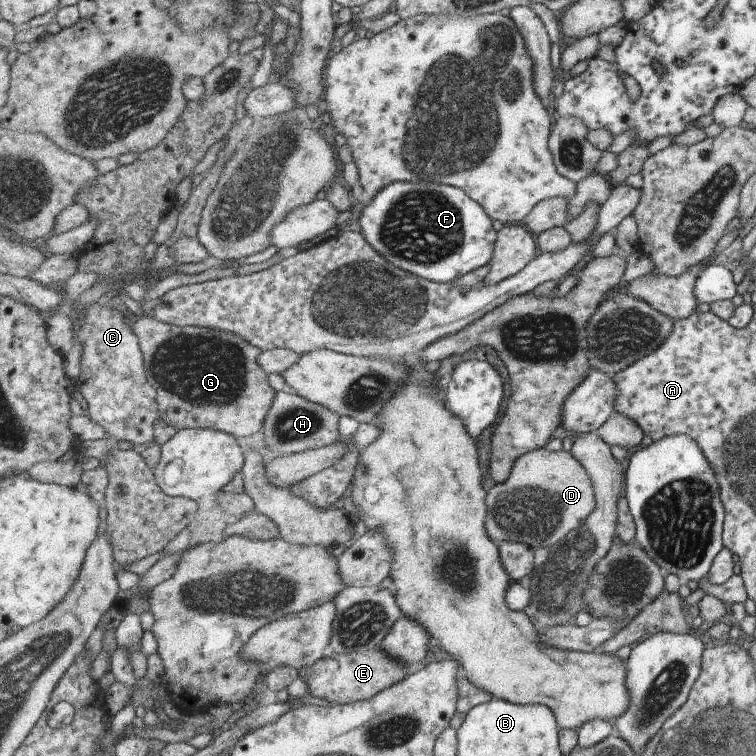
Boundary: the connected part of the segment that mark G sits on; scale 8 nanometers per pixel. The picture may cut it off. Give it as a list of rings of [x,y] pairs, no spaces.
[[[156,317],[134,319],[133,327],[145,352],[149,379],[158,389],[161,418],[168,425],[173,426],[177,432],[184,429],[207,429],[224,431],[237,437],[250,436],[262,430],[273,410],[278,392],[271,383],[271,374],[260,364],[261,348],[234,333],[206,327],[182,328]]]

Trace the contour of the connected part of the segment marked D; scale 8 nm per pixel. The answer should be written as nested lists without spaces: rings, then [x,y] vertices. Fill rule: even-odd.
[[[542,447],[522,455],[517,460],[508,481],[497,483],[490,489],[488,498],[490,514],[489,533],[498,544],[506,541],[526,543],[532,548],[546,547],[548,550],[560,544],[571,532],[583,528],[584,520],[596,510],[596,490],[585,465],[572,452],[552,451]]]

